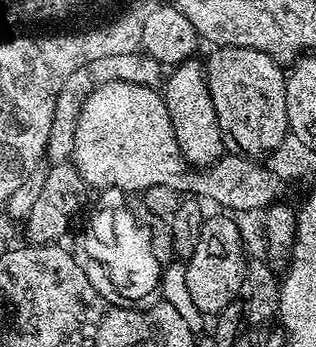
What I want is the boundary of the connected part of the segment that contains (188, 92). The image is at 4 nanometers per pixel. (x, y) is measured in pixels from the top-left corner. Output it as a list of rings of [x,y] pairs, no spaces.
[[[193,58],[175,65],[169,71],[172,73],[169,76],[167,73],[163,81],[162,95],[170,114],[170,122],[174,126],[174,134],[180,143],[180,153],[189,164],[202,169],[219,160],[225,155],[226,149],[222,130],[218,126],[218,114],[214,114],[214,102],[210,98],[206,68],[198,61],[199,59]]]

